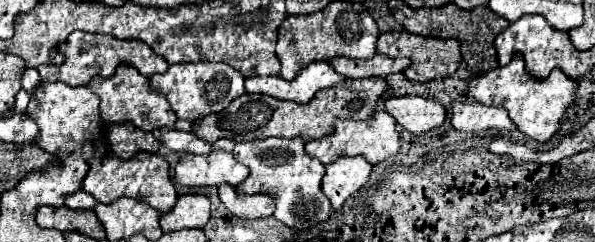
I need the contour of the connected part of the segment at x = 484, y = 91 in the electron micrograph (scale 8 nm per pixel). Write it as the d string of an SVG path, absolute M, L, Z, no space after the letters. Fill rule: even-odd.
M513 54L507 66L501 66L501 68L485 72L483 76L473 76L465 80L465 88L471 92L471 96L477 102L505 108L509 112L509 118L515 122L515 126L523 134L539 142L549 140L557 132L559 122L563 120L563 110L575 98L573 94L575 82L567 74L563 74L561 70L553 70L549 78L533 78L525 70L525 60L521 58L521 54Z

